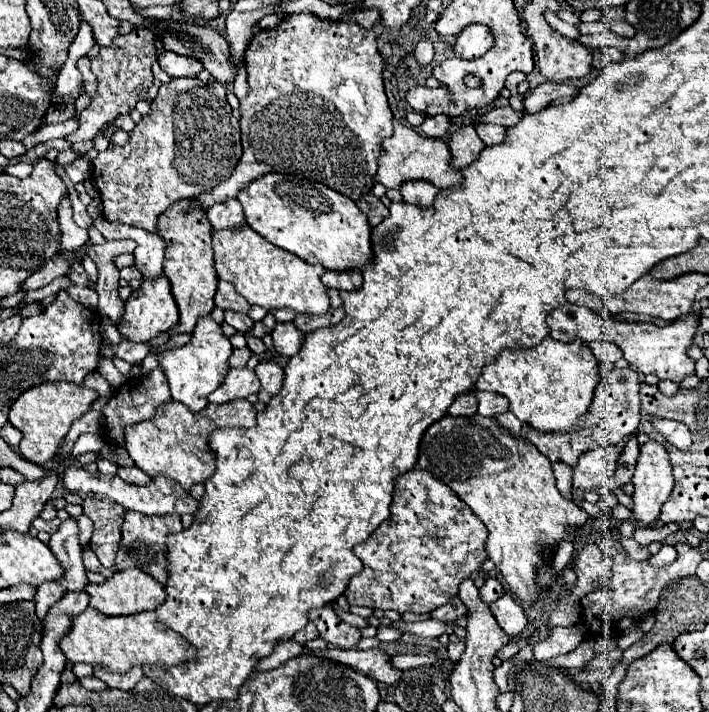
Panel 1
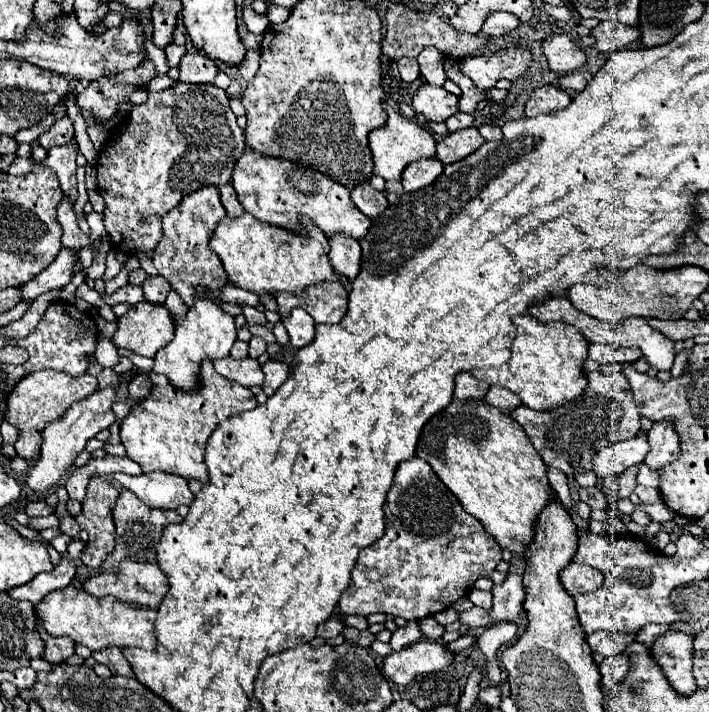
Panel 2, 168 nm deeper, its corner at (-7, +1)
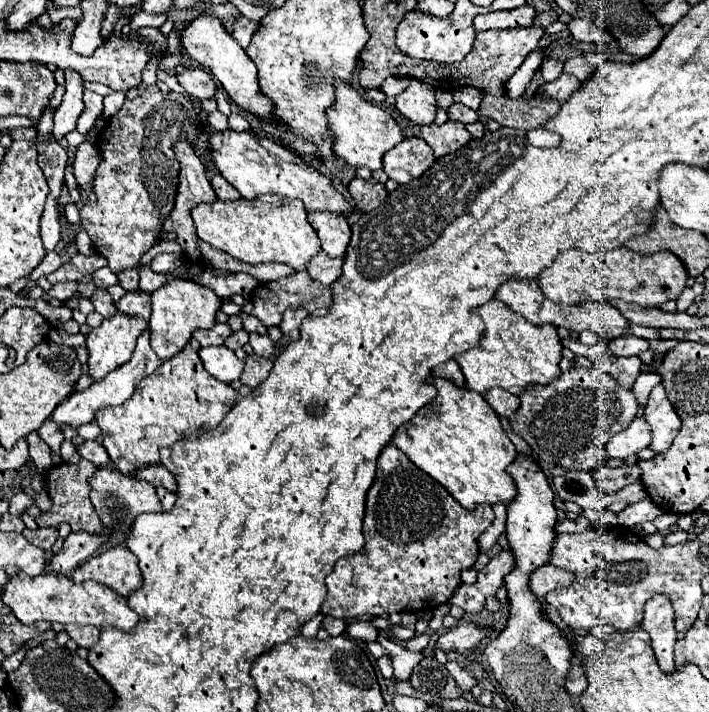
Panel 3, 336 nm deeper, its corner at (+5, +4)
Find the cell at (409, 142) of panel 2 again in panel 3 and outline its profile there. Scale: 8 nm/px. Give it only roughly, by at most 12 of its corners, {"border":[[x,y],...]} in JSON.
{"border":[[334,82],[326,110],[332,150],[380,170],[404,138],[380,106]]}

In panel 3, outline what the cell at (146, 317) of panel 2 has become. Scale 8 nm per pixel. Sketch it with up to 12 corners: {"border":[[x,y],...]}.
{"border":[[116,314],[86,336],[94,382],[132,358],[148,324]]}

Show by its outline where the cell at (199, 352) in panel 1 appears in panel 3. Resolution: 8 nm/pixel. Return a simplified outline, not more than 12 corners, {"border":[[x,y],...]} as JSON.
{"border":[[170,278],[152,292],[152,348],[176,356],[196,328],[212,328],[222,300]]}

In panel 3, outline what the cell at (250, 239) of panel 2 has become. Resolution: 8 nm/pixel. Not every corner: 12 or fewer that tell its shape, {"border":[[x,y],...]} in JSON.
{"border":[[298,198],[196,204],[200,240],[304,270],[320,250]]}

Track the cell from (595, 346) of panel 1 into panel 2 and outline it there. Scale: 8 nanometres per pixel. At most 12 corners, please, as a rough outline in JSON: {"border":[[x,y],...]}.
{"border":[[592,343],[588,357],[604,363],[634,363],[640,349]]}

